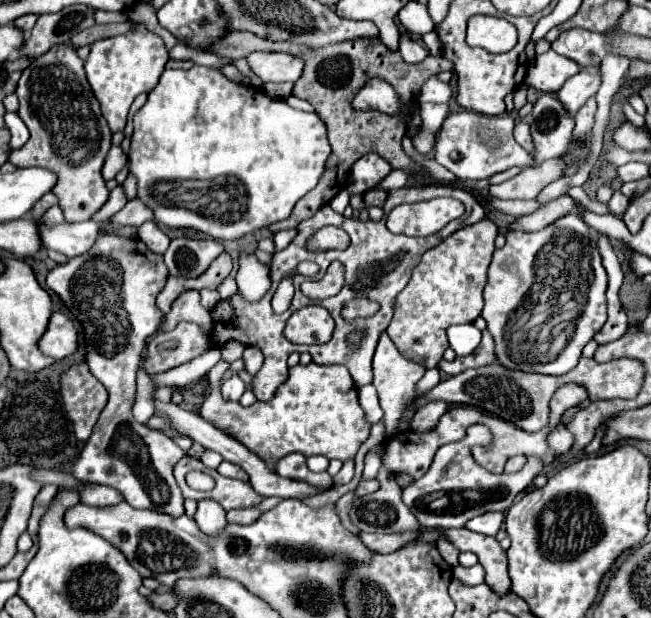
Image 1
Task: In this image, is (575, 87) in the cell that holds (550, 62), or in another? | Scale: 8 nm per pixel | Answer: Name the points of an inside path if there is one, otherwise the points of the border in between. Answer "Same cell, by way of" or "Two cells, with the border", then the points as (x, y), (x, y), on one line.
Two cells, with the border (556, 94), (562, 89), (562, 86), (564, 86), (564, 84), (570, 78), (577, 76), (583, 70), (583, 68)

